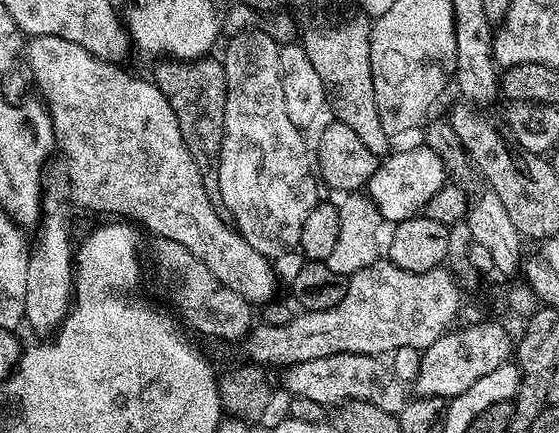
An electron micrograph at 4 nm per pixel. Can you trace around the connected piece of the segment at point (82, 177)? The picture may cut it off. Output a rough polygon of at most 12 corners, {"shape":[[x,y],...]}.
{"shape":[[54,35],[27,71],[74,204],[183,245],[251,305],[270,260],[211,209],[156,82]]}

